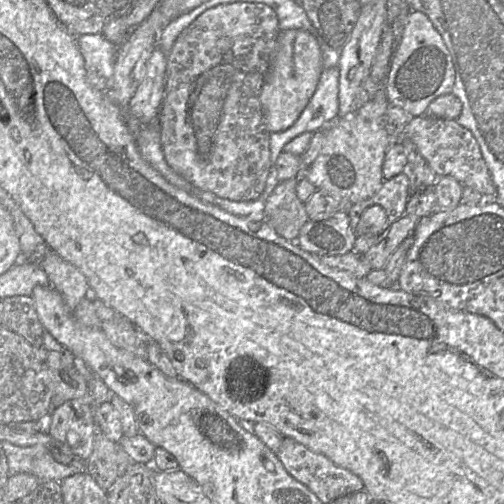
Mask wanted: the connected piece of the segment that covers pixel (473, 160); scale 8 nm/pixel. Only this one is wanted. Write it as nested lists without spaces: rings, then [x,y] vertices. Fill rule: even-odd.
[[[431,116],[413,117],[407,125],[403,137],[410,139],[416,145],[427,164],[438,176],[453,177],[463,186],[472,187],[482,195],[496,196],[496,186],[476,138],[456,119]]]

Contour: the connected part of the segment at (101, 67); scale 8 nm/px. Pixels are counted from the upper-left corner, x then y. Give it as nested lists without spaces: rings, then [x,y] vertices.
[[[101,33],[79,36],[78,45],[87,73],[98,72],[106,79],[110,79],[113,75],[119,45],[109,41]]]

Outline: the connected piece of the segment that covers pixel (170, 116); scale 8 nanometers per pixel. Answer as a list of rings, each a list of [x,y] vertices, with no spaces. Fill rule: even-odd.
[[[221,4],[187,27],[168,54],[165,99],[158,116],[161,147],[167,164],[195,189],[232,201],[253,201],[264,191],[272,167],[271,131],[260,96],[280,32],[278,16],[266,4]]]

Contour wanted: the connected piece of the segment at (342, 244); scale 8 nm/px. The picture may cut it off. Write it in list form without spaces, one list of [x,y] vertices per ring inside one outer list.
[[[339,211],[323,220],[310,220],[301,228],[297,244],[316,256],[344,255],[354,251],[355,233],[351,229],[348,211]]]

